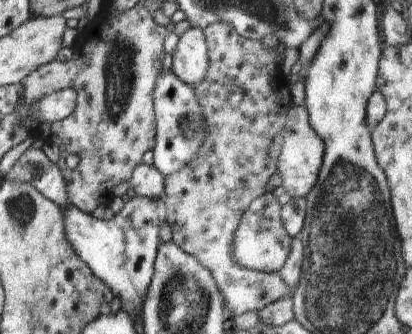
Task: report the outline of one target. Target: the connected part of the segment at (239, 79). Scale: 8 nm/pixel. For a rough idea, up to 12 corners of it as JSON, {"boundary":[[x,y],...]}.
{"boundary":[[203,31],[208,135],[165,177],[171,241],[231,318],[292,294],[232,259],[277,173],[288,77],[246,71],[254,40]]}

